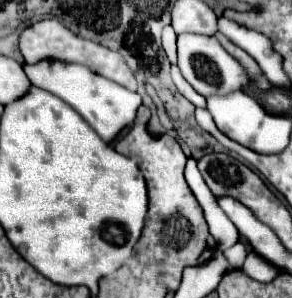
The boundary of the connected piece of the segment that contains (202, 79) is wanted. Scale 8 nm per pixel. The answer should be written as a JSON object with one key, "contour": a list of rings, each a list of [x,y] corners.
{"contour":[[[183,33],[183,35],[177,37],[177,53],[179,53],[177,65],[183,73],[183,77],[203,97],[207,97],[207,95],[227,95],[231,91],[241,91],[243,87],[249,85],[247,71],[243,71],[241,63],[235,57],[231,57],[215,37]]]}

